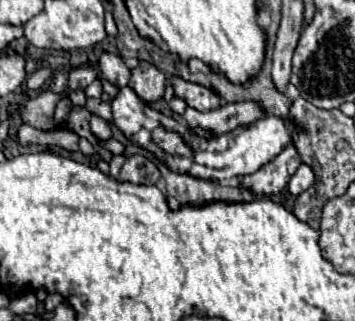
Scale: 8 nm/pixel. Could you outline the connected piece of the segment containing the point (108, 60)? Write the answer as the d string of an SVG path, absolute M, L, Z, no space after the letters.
M104 52L98 62L100 62L100 74L102 74L104 80L112 82L118 88L122 88L122 86L128 84L130 70L128 70L128 66L124 64L124 60L118 54Z

